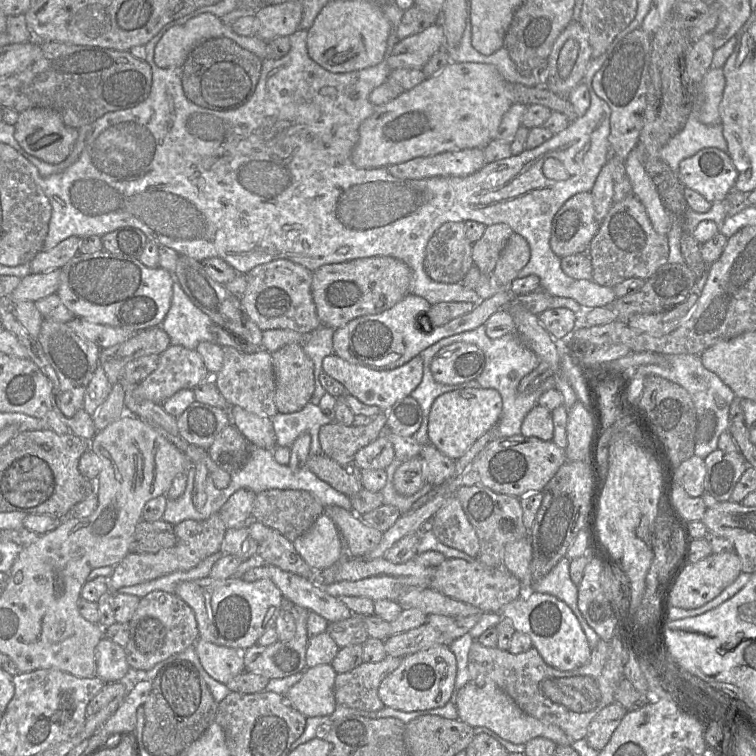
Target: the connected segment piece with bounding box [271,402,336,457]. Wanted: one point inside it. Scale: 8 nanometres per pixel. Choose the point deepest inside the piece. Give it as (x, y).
(288, 427)

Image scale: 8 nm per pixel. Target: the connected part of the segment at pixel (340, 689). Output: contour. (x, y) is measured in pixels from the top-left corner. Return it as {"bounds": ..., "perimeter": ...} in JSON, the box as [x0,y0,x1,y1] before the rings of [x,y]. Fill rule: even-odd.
{"bounds":[334,655,402,712],"perimeter":[[[386,655],[382,661],[363,662],[349,672],[337,674],[334,682],[336,703],[367,712],[384,708],[378,695],[379,685],[400,665],[402,659]]]}

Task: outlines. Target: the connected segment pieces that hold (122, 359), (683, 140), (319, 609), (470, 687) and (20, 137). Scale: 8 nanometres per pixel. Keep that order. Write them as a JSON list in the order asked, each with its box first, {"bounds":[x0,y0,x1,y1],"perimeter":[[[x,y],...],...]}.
[{"bounds":[99,326,171,386],"perimeter":[[[161,326],[136,333],[130,339],[109,348],[101,349],[99,363],[109,383],[113,386],[121,377],[123,369],[131,361],[143,356],[163,353],[171,341]]]},{"bounds":[661,99,728,178],"perimeter":[[[693,99],[692,111],[690,112],[683,128],[673,136],[667,144],[661,149],[662,159],[669,165],[672,171],[679,178],[679,164],[682,160],[692,157],[704,148],[718,148],[728,153],[728,144],[723,135],[722,124],[706,125],[701,123],[697,118],[698,103]]]},{"bounds":[269,565,353,623],"perimeter":[[[269,565],[269,579],[285,599],[321,615],[328,623],[348,619],[353,614],[340,598],[329,595],[316,579],[305,578],[273,565]]]},{"bounds":[455,682,572,746],"perimeter":[[[468,682],[455,697],[455,707],[458,719],[472,728],[486,727],[513,744],[524,744],[536,737],[543,737],[553,741],[557,746],[571,745],[572,742],[557,726],[544,723],[523,712],[515,702],[495,685],[478,687]]]},{"bounds":[14,108,78,164],"perimeter":[[[30,108],[19,113],[14,138],[30,155],[48,164],[59,164],[71,153],[78,129],[64,124],[60,113],[51,108]]]}]

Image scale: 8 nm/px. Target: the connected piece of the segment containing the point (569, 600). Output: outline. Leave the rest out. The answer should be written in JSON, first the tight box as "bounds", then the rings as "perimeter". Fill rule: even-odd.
{"bounds":[531,557,600,650],"perimeter":[[[563,557],[546,576],[533,584],[531,591],[552,595],[566,603],[577,617],[592,650],[600,638],[588,625],[578,608],[578,586],[572,582],[569,568],[570,560]]]}

